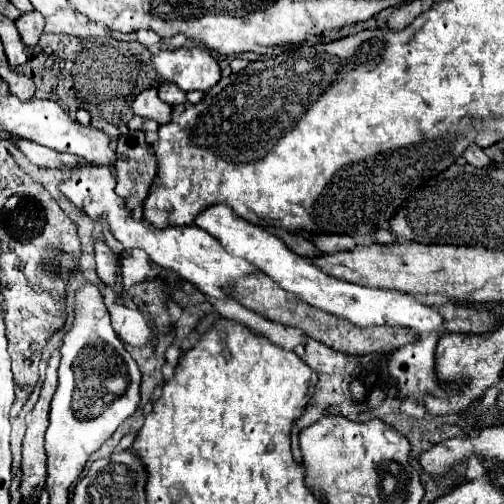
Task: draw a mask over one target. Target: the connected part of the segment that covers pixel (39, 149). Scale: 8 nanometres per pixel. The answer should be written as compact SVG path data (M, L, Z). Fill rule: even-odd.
M12 138L10 140L18 146L18 150L36 166L42 166L42 168L74 168L80 158L76 158L74 154L60 154L56 150L50 150L50 148L44 148L36 142L28 142L28 140L22 140L22 138Z

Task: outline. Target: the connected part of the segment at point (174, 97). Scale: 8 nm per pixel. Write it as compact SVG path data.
M162 82L158 86L158 96L168 102L168 104L184 104L186 102L186 94L176 86L176 84L168 84L168 82Z

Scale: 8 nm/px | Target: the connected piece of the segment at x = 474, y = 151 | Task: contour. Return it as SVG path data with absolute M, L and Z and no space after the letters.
M476 144L468 146L462 156L466 158L468 164L472 164L472 166L476 166L476 168L486 168L486 166L490 164L490 158L488 158L488 156L484 154L484 150L482 150L480 146L476 146Z

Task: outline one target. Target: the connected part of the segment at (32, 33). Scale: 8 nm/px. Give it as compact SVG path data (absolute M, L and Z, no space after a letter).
M36 10L28 12L28 14L22 14L16 20L16 28L18 28L26 46L36 46L40 34L42 34L42 28L44 28L44 16Z

